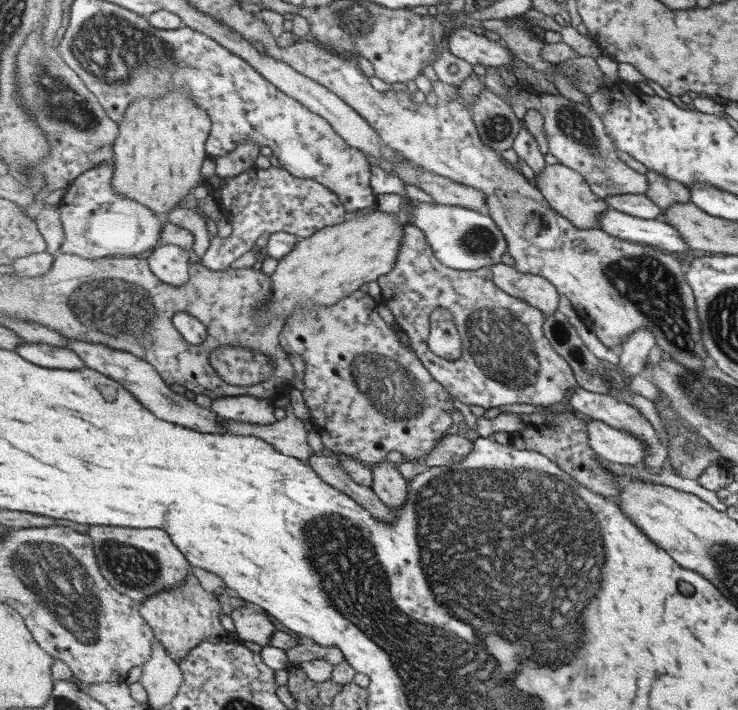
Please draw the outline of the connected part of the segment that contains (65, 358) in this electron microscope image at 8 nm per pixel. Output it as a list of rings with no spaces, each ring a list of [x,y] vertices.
[[[23,343],[16,351],[33,364],[43,368],[79,370],[87,367],[86,361],[82,359],[73,349],[67,347],[56,347],[47,343]]]

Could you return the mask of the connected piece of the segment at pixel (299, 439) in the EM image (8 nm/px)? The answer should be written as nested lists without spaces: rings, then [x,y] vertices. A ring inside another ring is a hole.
[[[293,406],[286,407],[286,417],[271,425],[257,425],[225,419],[225,429],[232,435],[259,436],[286,455],[299,458],[309,465],[309,458],[318,454],[307,444],[309,426],[293,414]]]

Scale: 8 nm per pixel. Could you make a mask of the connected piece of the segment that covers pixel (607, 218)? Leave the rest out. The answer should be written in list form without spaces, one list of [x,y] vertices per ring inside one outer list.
[[[613,207],[602,216],[601,228],[621,240],[650,245],[665,252],[685,254],[690,250],[679,233],[665,221],[631,216]]]

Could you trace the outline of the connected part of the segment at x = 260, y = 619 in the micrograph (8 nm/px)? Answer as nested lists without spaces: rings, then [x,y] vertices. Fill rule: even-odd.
[[[244,605],[234,609],[231,618],[235,624],[235,632],[242,641],[255,642],[262,648],[270,645],[272,634],[277,631],[275,624],[269,620],[265,611],[255,612]]]

